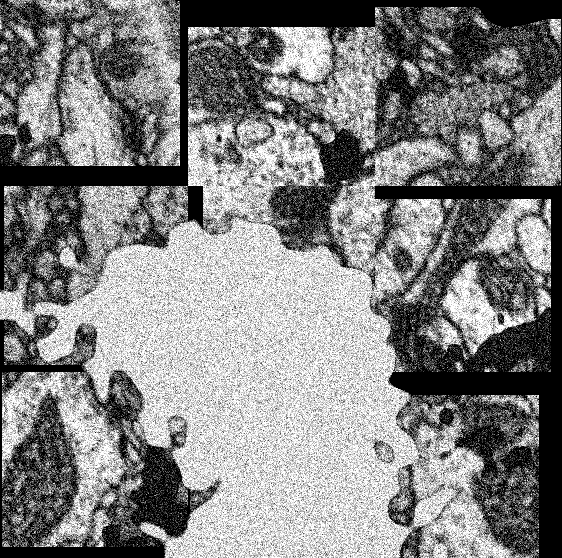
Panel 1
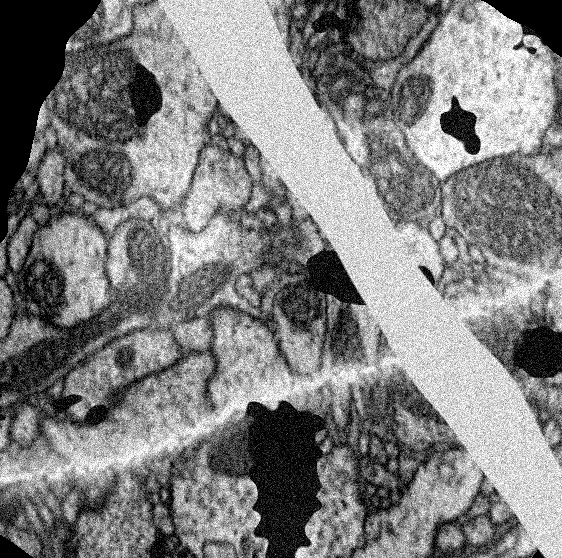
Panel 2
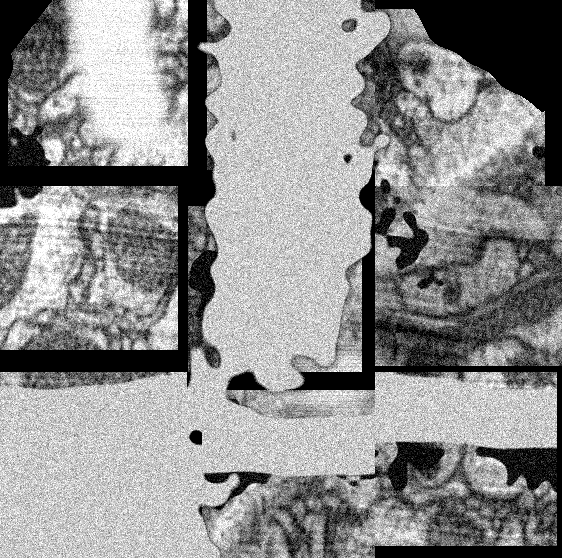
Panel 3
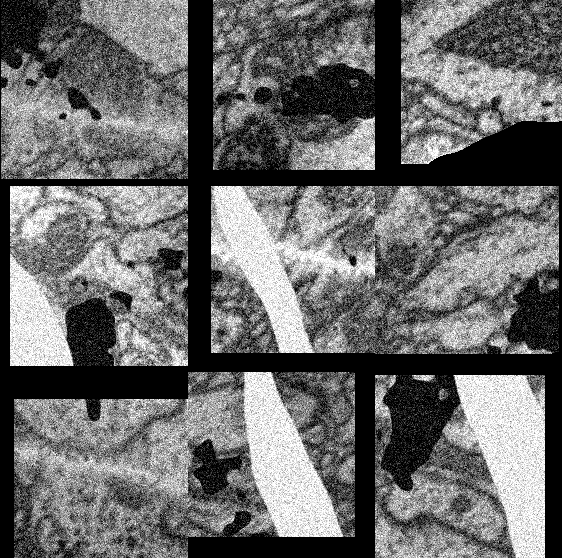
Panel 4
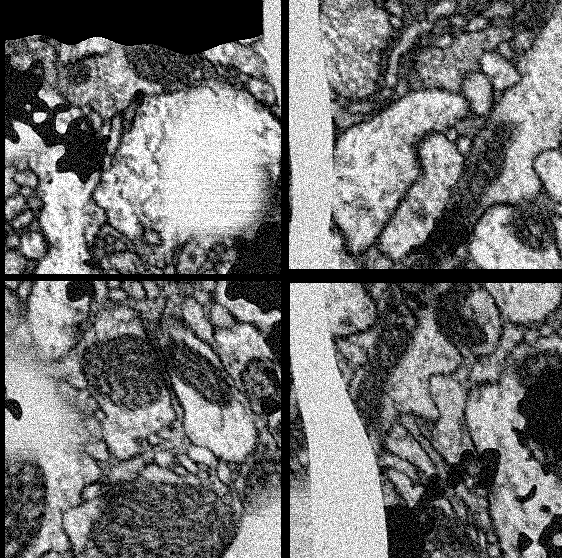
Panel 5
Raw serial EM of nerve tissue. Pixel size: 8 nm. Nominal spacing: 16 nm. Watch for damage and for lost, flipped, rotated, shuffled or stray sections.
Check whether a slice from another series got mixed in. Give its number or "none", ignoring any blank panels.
none

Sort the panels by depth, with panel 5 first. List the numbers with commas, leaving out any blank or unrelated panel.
5, 3, 4, 2, 1

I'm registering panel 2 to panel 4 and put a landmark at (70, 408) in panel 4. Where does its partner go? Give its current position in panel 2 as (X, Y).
(149, 425)

